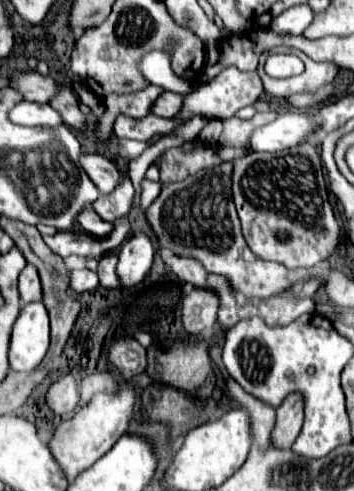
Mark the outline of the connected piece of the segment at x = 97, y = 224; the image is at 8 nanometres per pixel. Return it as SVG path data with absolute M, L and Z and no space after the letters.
M85 209L81 215L79 215L79 223L81 223L81 227L87 231L87 233L91 233L91 235L95 235L95 237L107 237L111 231L113 231L113 223L109 223L109 221L103 221L101 217L97 217L95 213L93 213L93 209Z

